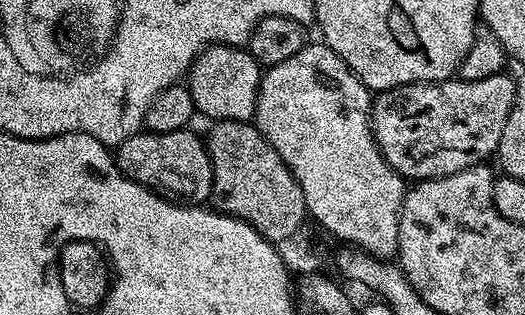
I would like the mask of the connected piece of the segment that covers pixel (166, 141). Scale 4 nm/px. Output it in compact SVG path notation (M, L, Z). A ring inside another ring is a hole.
M189 127L165 133L138 132L115 150L116 164L126 176L157 195L167 195L180 203L207 202L212 195L214 171L205 138L194 130Z

